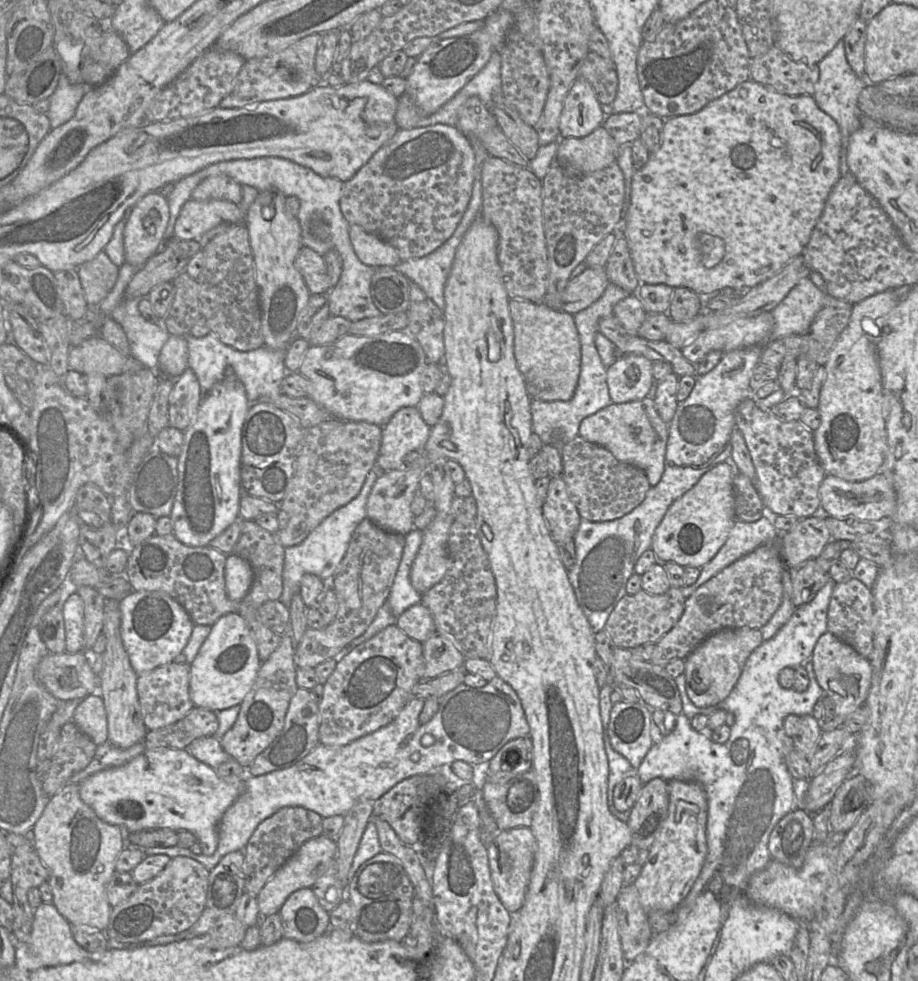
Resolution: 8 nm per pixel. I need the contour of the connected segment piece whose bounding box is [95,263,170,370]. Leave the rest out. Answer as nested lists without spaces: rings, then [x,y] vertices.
[[[124,263],[119,269],[118,278],[114,287],[108,293],[107,297],[95,308],[102,313],[109,314],[109,316],[121,325],[129,342],[131,356],[141,362],[146,368],[156,370],[161,349],[170,335],[163,325],[151,323],[141,315],[138,305],[142,297],[133,299],[126,299],[124,297],[128,283],[140,268]]]

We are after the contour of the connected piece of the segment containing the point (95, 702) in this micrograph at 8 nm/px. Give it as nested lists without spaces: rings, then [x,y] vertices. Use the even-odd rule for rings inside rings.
[[[91,694],[77,705],[72,722],[95,745],[108,740],[107,714],[102,697]]]

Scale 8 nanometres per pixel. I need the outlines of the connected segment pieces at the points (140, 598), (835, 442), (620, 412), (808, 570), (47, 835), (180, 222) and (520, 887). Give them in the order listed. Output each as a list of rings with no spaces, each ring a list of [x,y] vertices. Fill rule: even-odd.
[[[133,590],[118,603],[121,612],[121,639],[130,664],[138,675],[173,662],[183,652],[194,623],[177,601],[165,593]]]
[[[887,290],[872,295],[853,305],[847,327],[839,335],[825,363],[825,377],[820,390],[818,411],[820,425],[813,431],[815,451],[828,475],[833,475],[850,482],[867,480],[880,472],[888,452],[886,420],[884,416],[884,396],[875,337],[863,330],[863,318],[876,323],[879,317],[888,314],[900,302],[894,290]]]
[[[645,397],[626,403],[611,403],[584,418],[578,435],[588,442],[606,448],[618,461],[643,470],[650,486],[655,486],[660,481],[665,466],[668,424],[659,416],[653,399]]]
[[[810,559],[795,568],[789,568],[792,582],[792,602],[797,608],[813,599],[815,594],[830,580],[816,559]]]
[[[67,783],[48,800],[32,831],[33,848],[49,872],[47,881],[52,891],[52,904],[57,911],[72,926],[105,931],[112,909],[107,900],[106,886],[115,872],[117,856],[125,848],[127,832],[120,826],[102,821],[80,798],[78,783]]]
[[[190,198],[183,205],[176,220],[174,227],[174,238],[178,240],[195,240],[208,230],[221,223],[243,223],[243,215],[241,213],[239,205],[227,200],[196,200],[194,198]]]
[[[530,827],[499,830],[487,847],[494,891],[510,913],[518,911],[524,903],[534,863],[534,852],[535,838]]]

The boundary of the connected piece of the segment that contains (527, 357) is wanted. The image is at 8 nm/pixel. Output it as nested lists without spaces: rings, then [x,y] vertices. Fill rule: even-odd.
[[[510,299],[509,312],[514,328],[514,356],[531,398],[542,401],[569,401],[572,399],[580,374],[581,343],[574,315],[554,310],[544,303]]]

